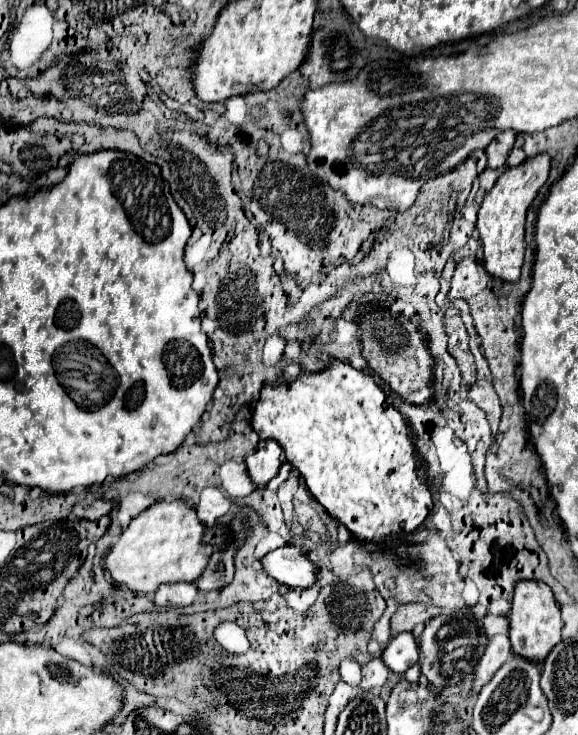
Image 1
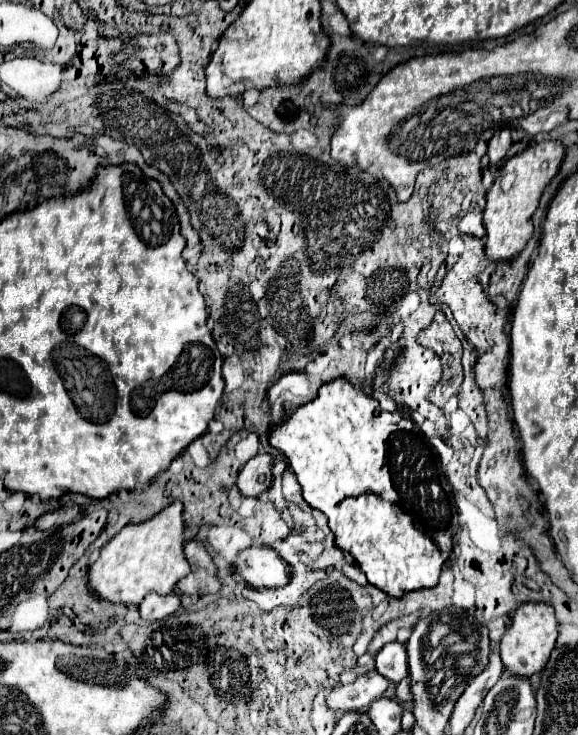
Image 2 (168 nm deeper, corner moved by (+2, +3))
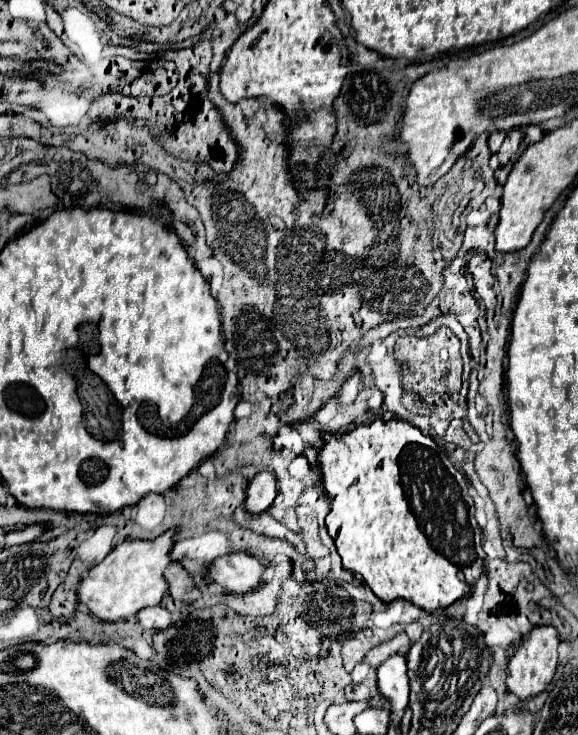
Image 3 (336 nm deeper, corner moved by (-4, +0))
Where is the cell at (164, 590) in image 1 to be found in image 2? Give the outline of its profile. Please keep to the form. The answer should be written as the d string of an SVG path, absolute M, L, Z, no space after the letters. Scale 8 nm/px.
M151 593L151 595L145 597L145 601L139 605L139 613L141 613L141 617L147 619L147 621L157 621L157 619L163 619L163 617L175 613L179 607L181 607L179 595L169 593L169 595L165 595L165 597L161 597L161 595L157 595L157 593Z

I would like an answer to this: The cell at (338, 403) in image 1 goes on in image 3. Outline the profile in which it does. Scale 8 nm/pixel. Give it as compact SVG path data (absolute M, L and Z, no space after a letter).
M377 418L373 422L365 422L365 424L355 424L349 430L343 432L321 432L321 440L323 446L317 452L317 468L321 472L323 478L323 488L331 498L331 510L325 518L329 536L333 538L339 556L343 558L343 566L351 572L357 572L365 578L367 586L373 590L373 594L377 598L381 598L383 602L391 602L395 598L403 598L409 600L411 604L433 612L437 608L445 608L449 604L453 604L455 600L459 600L461 596L471 592L471 586L475 584L475 580L479 578L481 570L483 570L483 560L485 560L485 552L481 548L481 528L475 520L475 504L467 492L467 482L465 482L465 474L451 462L449 454L431 438L419 432L419 428L411 426L405 420L383 420Z

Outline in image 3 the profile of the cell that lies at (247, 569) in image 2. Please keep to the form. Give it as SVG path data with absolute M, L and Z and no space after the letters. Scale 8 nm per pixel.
M237 552L217 558L209 566L209 578L233 594L247 594L261 584L265 570L257 556Z

